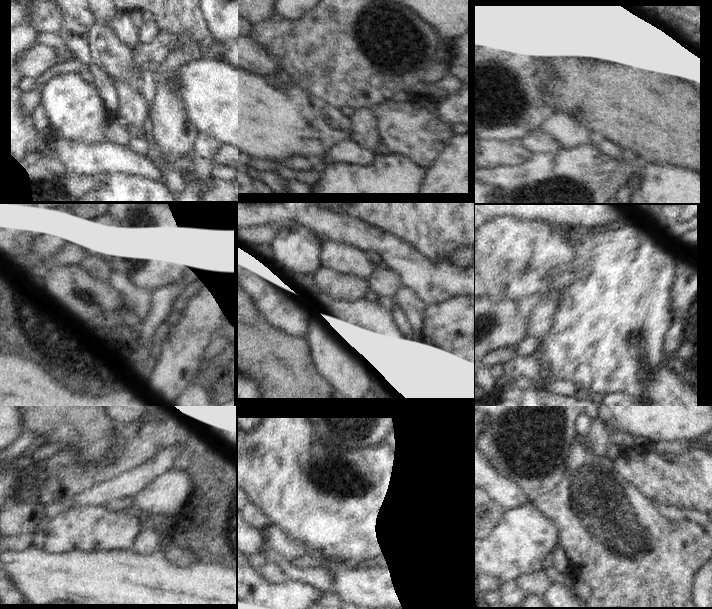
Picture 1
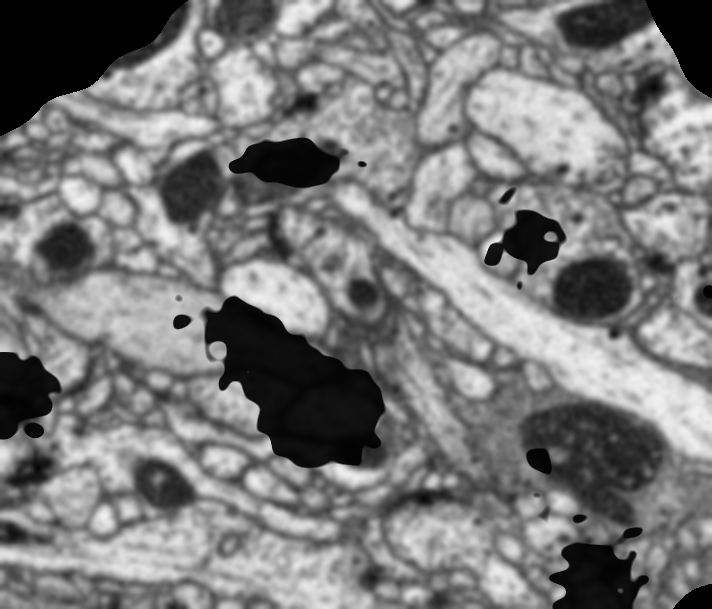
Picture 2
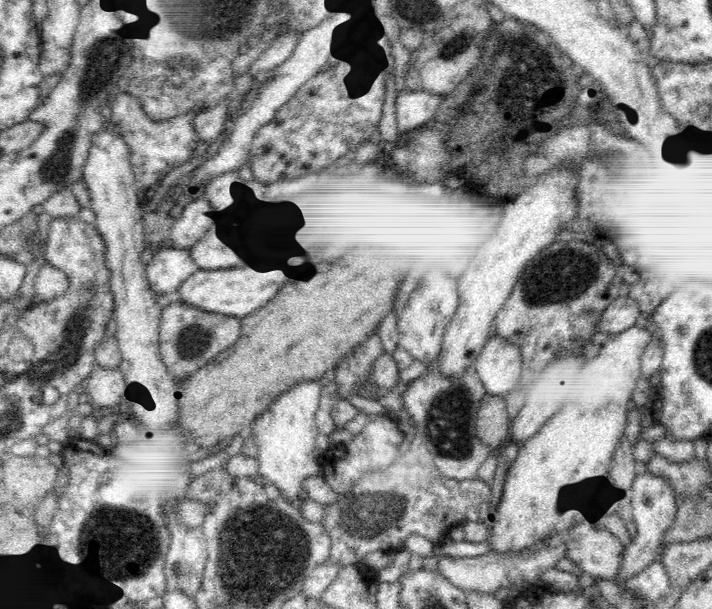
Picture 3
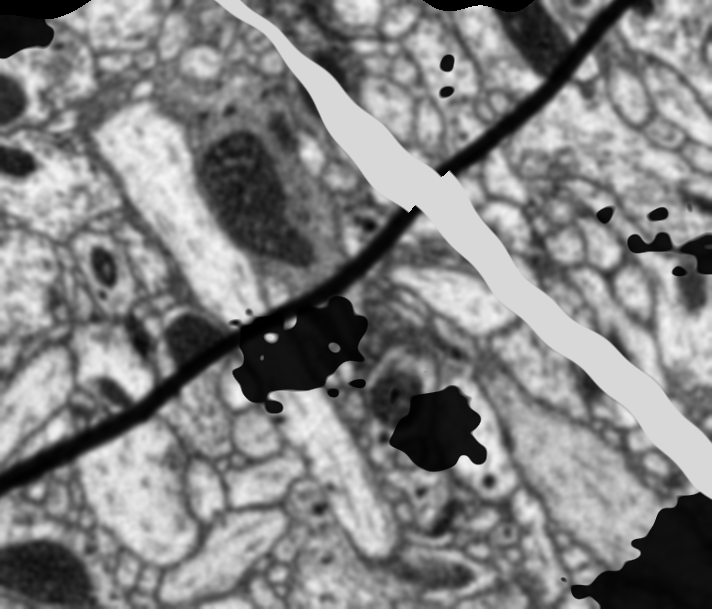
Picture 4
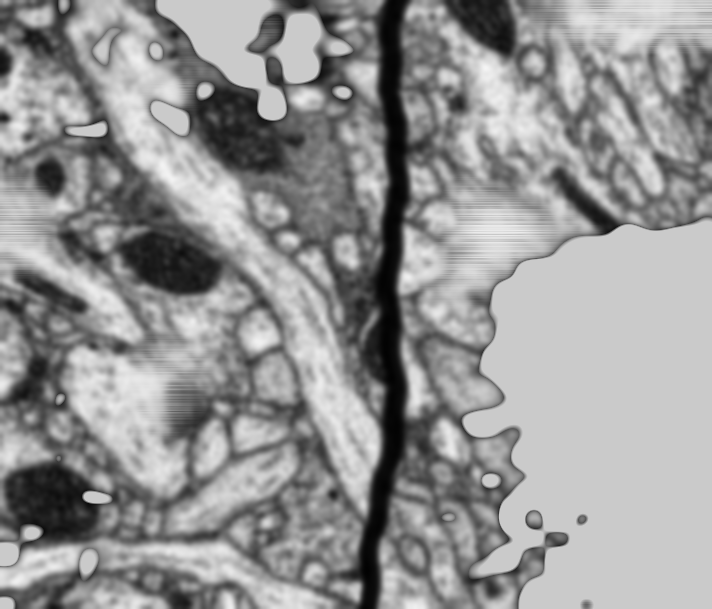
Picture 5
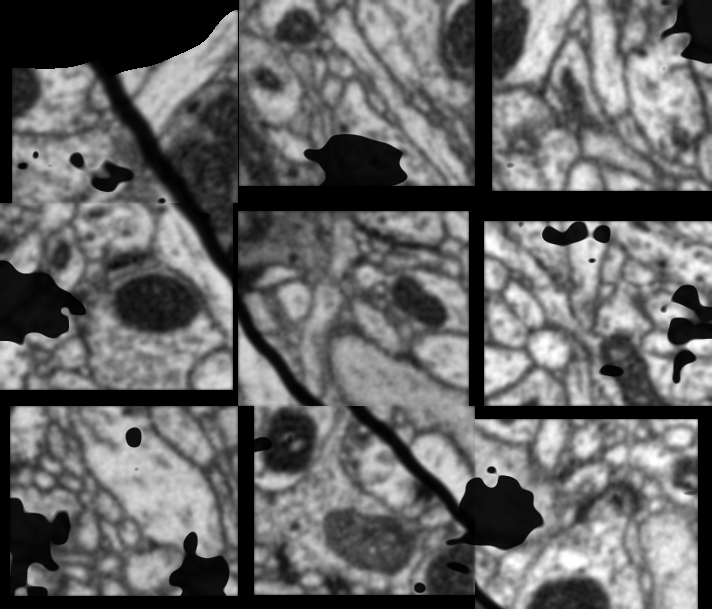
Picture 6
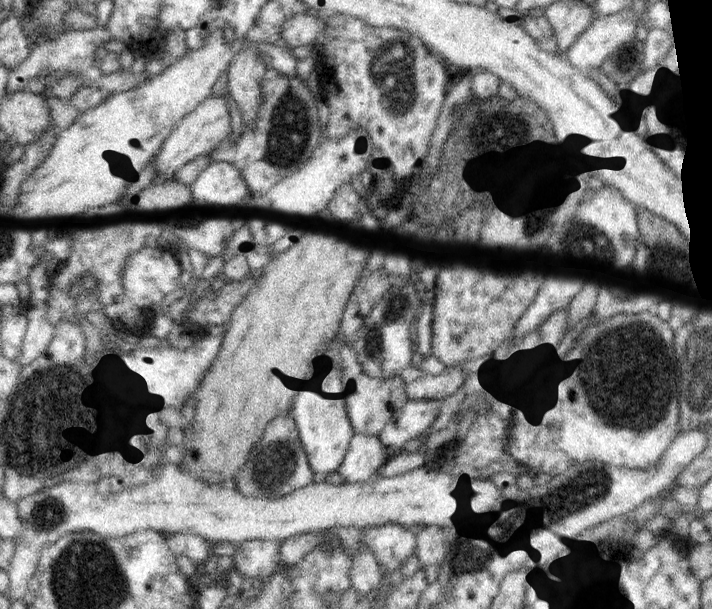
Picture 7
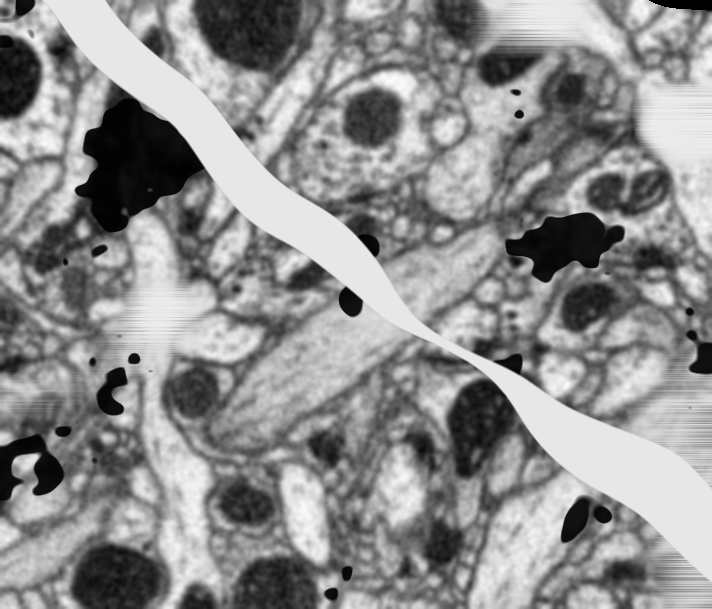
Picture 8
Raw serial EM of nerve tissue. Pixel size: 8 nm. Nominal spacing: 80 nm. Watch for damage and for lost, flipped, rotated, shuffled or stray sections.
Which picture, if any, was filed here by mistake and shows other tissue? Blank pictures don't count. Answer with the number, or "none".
none

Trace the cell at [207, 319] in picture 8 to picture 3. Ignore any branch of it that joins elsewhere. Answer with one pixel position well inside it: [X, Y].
[237, 292]

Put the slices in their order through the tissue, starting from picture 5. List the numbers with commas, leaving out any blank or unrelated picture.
5, 4, 2, 1, 6, 3, 7, 8

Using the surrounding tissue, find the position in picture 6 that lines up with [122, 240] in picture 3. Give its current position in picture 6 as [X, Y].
[584, 310]

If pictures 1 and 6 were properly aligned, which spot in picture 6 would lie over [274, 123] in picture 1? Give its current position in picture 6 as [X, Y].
[109, 449]

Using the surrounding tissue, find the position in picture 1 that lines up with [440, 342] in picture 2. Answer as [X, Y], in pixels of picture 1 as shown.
[101, 508]

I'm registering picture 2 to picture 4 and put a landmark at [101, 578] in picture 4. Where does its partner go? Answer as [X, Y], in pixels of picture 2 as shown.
[543, 40]

